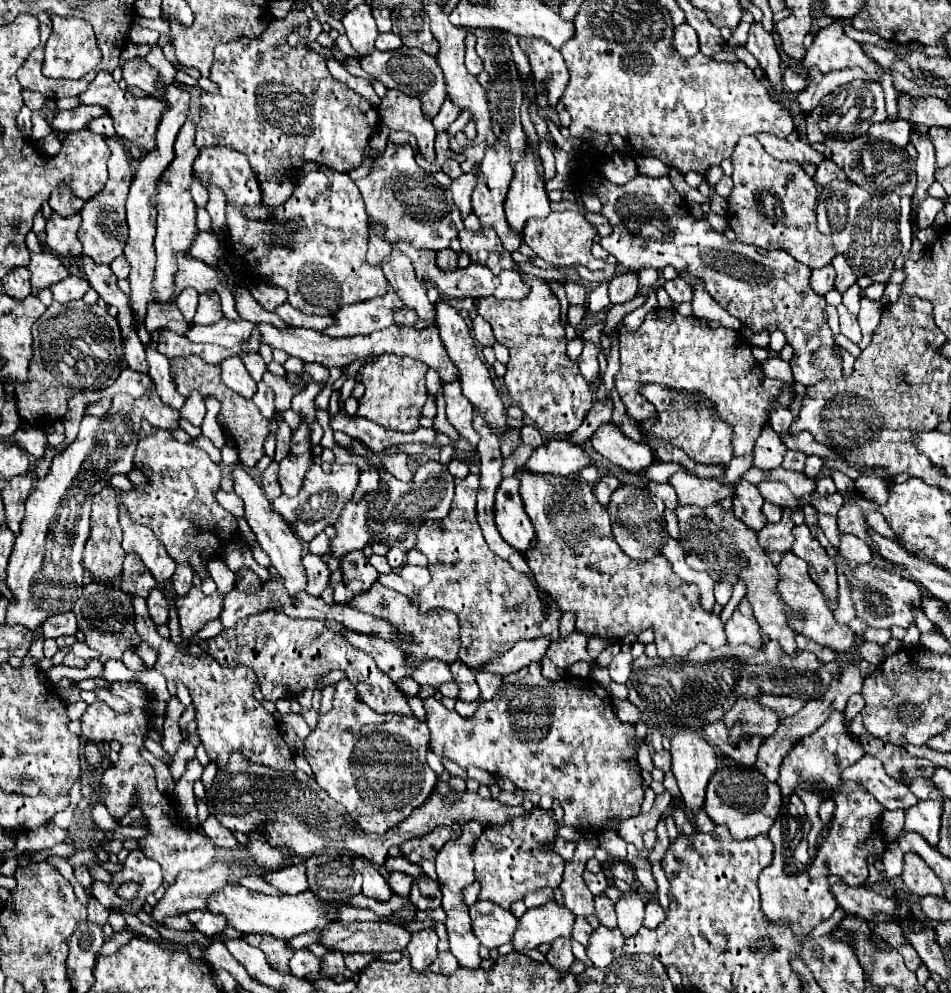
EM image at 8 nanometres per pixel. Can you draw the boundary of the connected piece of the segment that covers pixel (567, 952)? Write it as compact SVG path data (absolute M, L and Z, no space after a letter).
M556 938L546 954L546 960L554 966L558 966L560 970L562 968L570 968L576 960L572 956L572 950L570 950L570 938Z

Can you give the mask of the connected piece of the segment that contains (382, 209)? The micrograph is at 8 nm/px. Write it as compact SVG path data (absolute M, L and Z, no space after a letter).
M388 142L386 150L372 158L370 172L356 180L356 186L366 204L368 218L384 228L386 242L406 240L416 248L442 250L458 236L460 230L464 230L460 210L452 202L450 188L440 186L432 174L424 172L416 164L410 146Z

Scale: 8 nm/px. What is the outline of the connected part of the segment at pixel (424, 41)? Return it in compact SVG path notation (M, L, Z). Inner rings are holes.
M422 2L398 4L392 8L392 32L400 36L404 46L414 46L434 56L438 52L438 44L430 32L430 18L424 12Z

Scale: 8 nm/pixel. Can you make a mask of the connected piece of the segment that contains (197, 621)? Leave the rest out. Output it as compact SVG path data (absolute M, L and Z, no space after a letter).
M194 586L186 596L174 596L172 602L180 622L182 646L188 646L190 638L194 638L206 622L218 618L218 610L222 610L222 598L218 592L214 592L212 596L204 596L202 590Z

